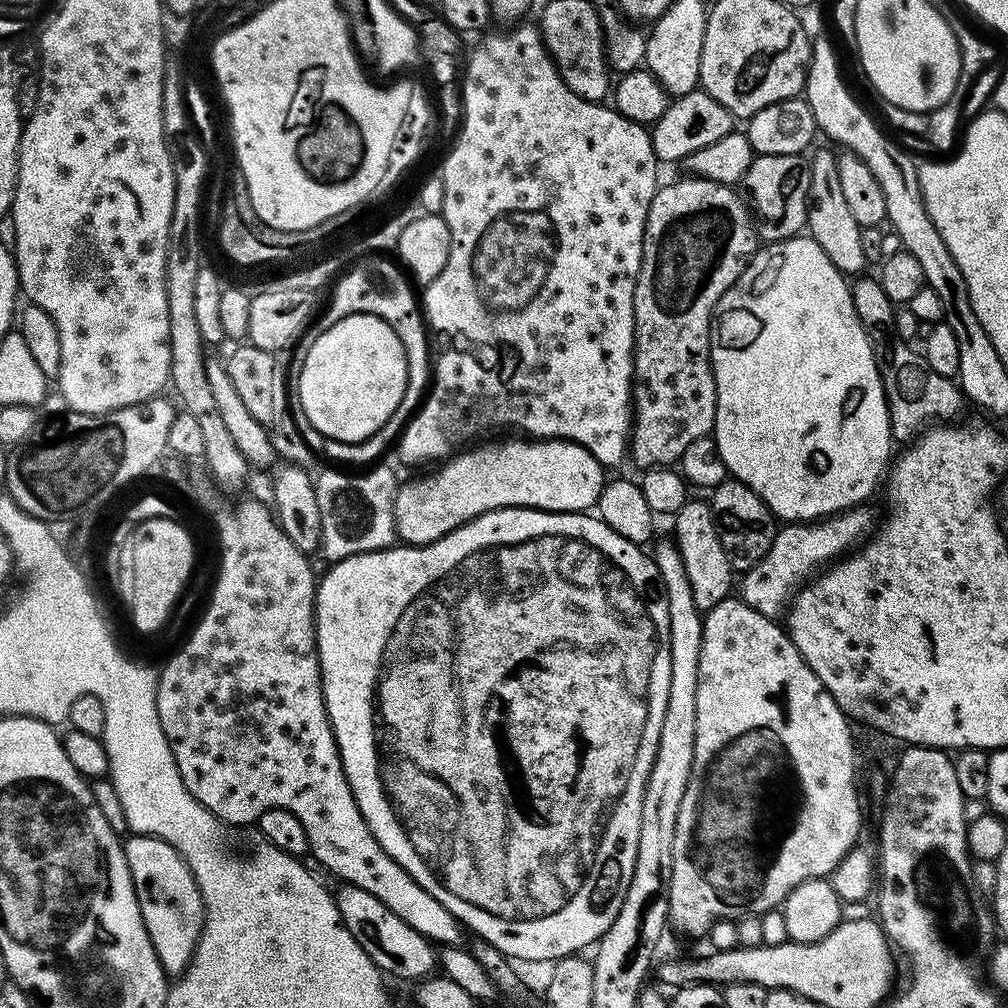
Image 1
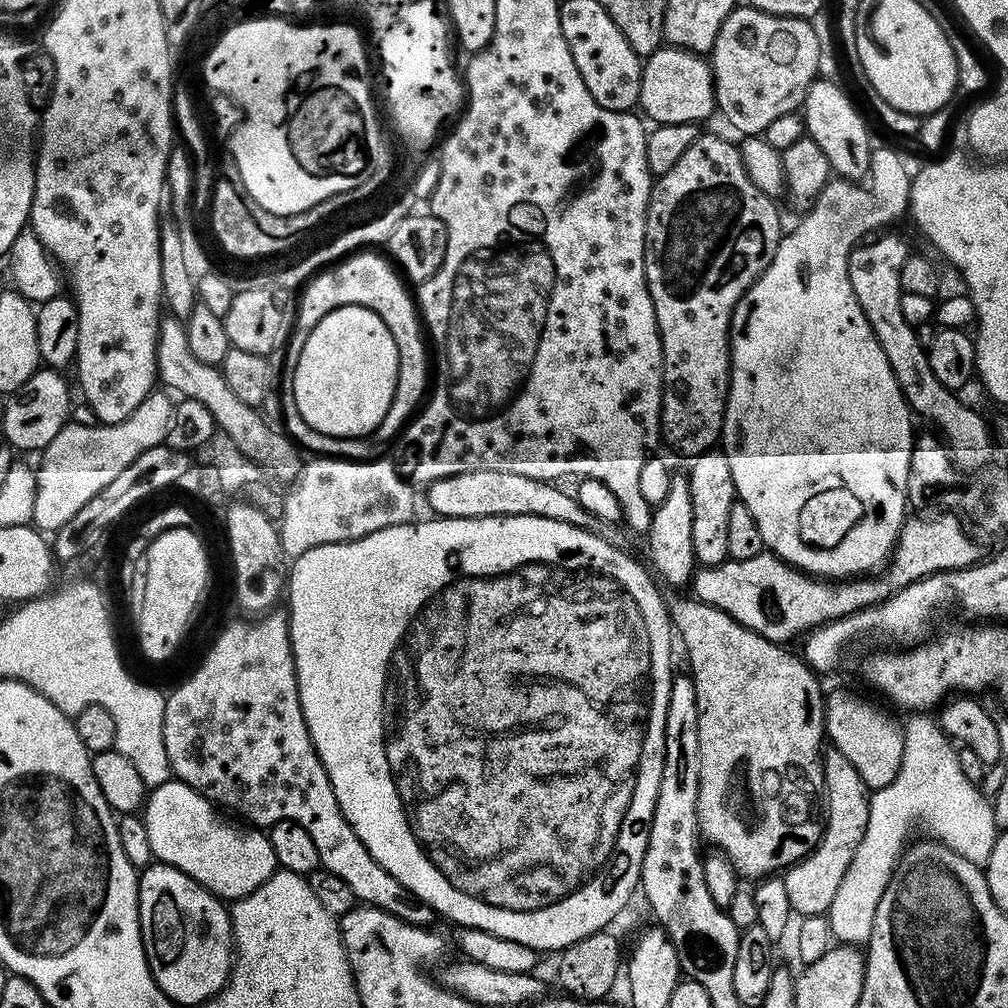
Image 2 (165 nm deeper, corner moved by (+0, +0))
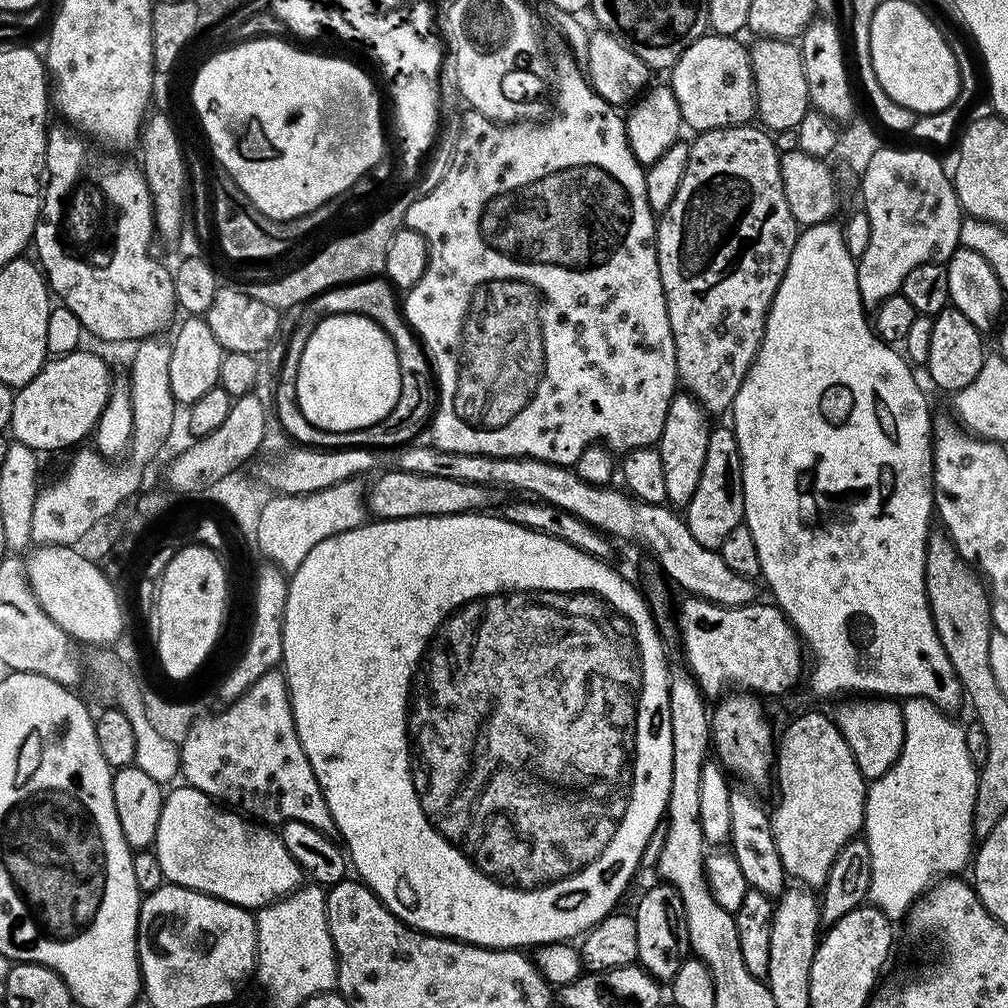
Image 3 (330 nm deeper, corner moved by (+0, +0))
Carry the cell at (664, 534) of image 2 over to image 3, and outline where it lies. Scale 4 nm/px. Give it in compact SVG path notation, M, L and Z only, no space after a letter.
M677 391L670 402L670 410L666 410L666 426L662 426L659 449L662 454L662 467L666 477L667 503L673 509L687 509L690 498L694 498L694 490L698 490L698 478L702 478L702 466L706 462L706 446L710 442L709 413L687 391Z

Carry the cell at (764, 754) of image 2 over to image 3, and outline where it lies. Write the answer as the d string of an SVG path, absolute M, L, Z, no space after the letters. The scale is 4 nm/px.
M747 690L725 695L710 712L710 744L715 759L733 777L741 776L752 784L769 783L774 768L774 736L772 724L764 713L765 701Z

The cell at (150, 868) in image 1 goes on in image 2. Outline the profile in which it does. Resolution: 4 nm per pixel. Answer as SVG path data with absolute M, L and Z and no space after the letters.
M159 862L139 873L138 887L140 937L152 976L173 1005L203 1005L224 989L232 972L232 917L225 901L182 870Z

